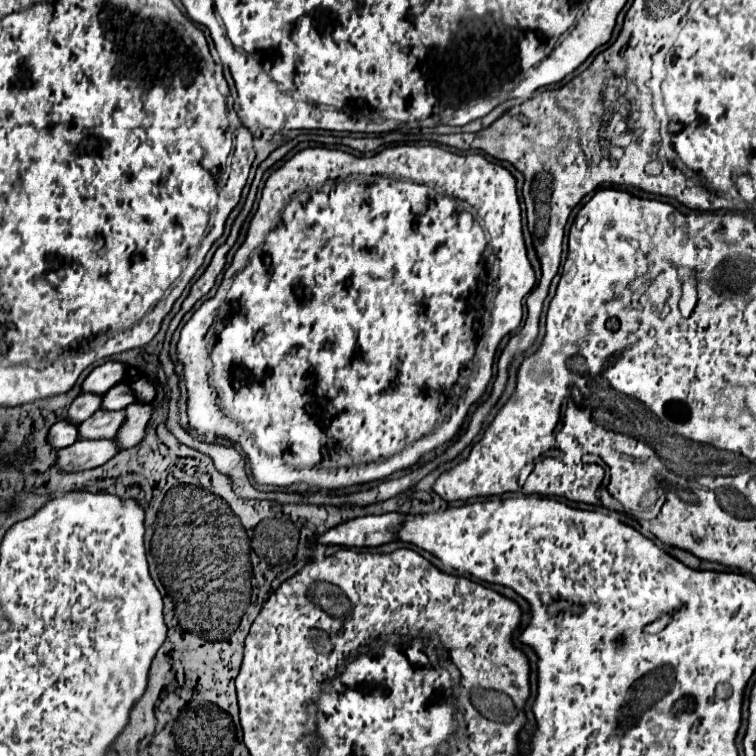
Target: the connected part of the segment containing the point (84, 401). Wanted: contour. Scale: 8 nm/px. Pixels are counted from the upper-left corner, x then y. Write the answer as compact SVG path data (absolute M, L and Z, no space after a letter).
M80 394L72 402L72 406L68 408L66 420L68 422L74 422L74 424L80 424L82 420L90 418L100 408L100 402L102 402L102 396L96 396L96 394Z

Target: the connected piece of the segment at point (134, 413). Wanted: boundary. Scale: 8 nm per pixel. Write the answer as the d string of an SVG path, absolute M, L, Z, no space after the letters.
M130 404L124 408L124 424L120 428L120 432L116 434L116 444L120 444L120 448L132 448L136 446L142 438L144 438L144 428L150 420L150 404Z

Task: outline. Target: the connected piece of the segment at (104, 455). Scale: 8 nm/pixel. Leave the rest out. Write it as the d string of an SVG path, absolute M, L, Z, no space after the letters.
M78 440L72 446L58 450L56 468L64 472L80 472L102 466L118 452L114 440Z

